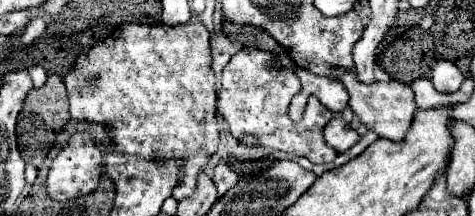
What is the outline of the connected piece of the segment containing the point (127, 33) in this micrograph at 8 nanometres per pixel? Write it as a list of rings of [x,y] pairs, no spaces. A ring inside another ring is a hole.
[[[193,16],[179,28],[145,24],[123,24],[115,28],[105,40],[75,58],[73,66],[65,74],[65,86],[73,120],[107,126],[113,132],[115,152],[121,156],[163,156],[159,158],[159,164],[167,164],[169,156],[177,156],[175,162],[179,164],[181,174],[179,184],[173,188],[173,198],[183,200],[195,192],[195,180],[219,144],[219,124],[215,112],[217,92],[211,68],[209,32],[199,18]]]

